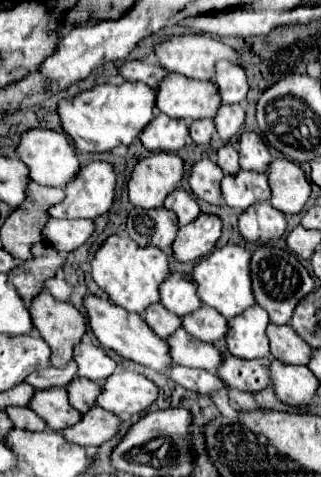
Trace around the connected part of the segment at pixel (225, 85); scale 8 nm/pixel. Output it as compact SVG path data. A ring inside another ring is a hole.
M226 60L216 64L216 84L220 86L220 94L224 104L240 104L248 94L248 80L240 66L234 66Z

